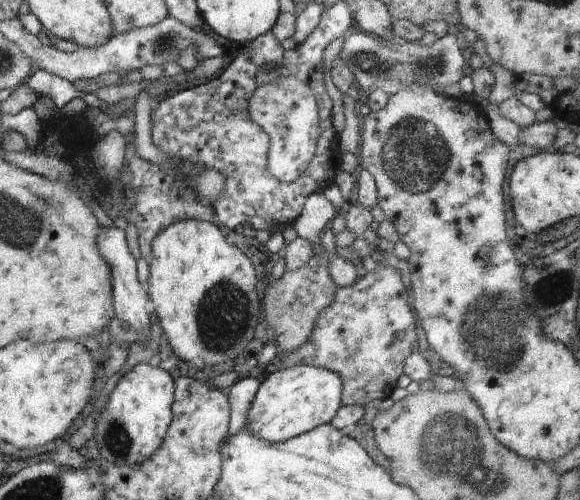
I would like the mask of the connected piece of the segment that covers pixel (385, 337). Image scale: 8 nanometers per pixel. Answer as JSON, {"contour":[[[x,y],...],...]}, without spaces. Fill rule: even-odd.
{"contour":[[[378,265],[374,272],[358,277],[351,285],[336,287],[332,302],[315,318],[308,340],[293,351],[284,353],[276,366],[287,369],[296,365],[310,365],[337,373],[343,381],[341,406],[358,404],[367,407],[390,397],[396,381],[403,374],[405,360],[415,352],[418,342],[416,319],[407,299],[407,288],[400,271],[391,266]]]}

